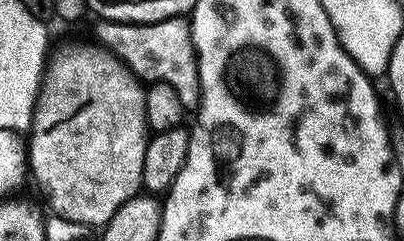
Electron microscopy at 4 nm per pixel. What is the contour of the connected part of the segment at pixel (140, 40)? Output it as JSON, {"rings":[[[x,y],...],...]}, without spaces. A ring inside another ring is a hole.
{"rings":[[[183,16],[151,25],[134,25],[130,21],[97,20],[96,37],[101,46],[116,57],[129,72],[144,83],[169,85],[182,99],[185,110],[200,108],[200,76],[196,66],[196,48],[192,45],[192,26]]]}

